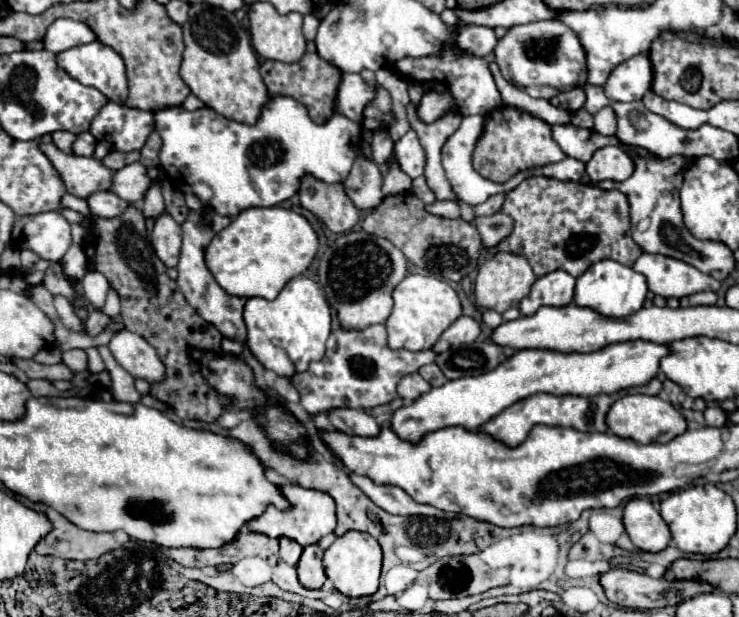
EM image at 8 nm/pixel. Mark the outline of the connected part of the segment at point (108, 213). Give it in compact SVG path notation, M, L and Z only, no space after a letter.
M96 192L86 198L88 210L92 210L92 216L102 216L102 218L114 218L122 214L128 208L128 202L118 198L114 192Z

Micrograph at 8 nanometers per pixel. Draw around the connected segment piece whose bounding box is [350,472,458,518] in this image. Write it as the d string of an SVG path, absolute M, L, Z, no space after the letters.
M352 474L352 482L382 510L390 512L390 514L408 514L408 516L434 516L434 518L458 518L458 514L454 512L444 512L438 510L434 506L428 504L418 504L416 500L408 498L408 494L404 494L404 490L396 488L396 486L378 486L374 484L370 478L366 476L358 476Z

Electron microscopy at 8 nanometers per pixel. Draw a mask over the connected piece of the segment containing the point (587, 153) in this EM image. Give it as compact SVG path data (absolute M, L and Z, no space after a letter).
M572 124L552 126L552 138L564 154L576 157L578 160L588 160L594 154L594 150L598 150L602 146L608 146L608 144L622 146L616 136L602 136L596 130L576 128Z

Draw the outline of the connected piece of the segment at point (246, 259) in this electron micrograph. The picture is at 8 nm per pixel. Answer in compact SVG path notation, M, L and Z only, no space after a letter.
M280 206L242 210L232 222L214 236L206 248L206 264L216 282L232 296L266 298L280 294L284 284L302 274L318 252L318 236L312 224L294 210Z

